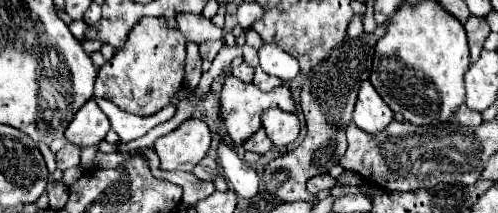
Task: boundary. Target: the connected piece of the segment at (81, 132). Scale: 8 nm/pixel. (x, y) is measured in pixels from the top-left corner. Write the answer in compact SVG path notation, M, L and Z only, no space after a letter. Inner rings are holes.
M94 99L82 105L82 109L76 113L74 121L66 129L66 139L74 145L88 147L98 145L106 133L110 131L110 121L102 113L102 109L96 105Z

